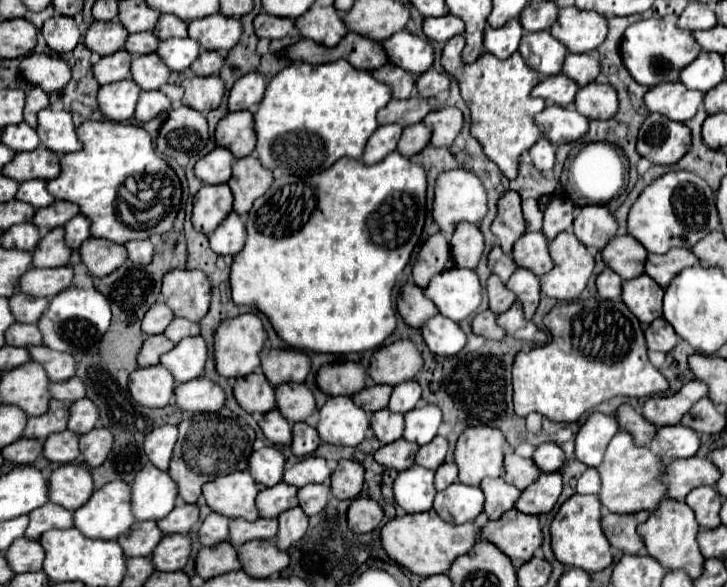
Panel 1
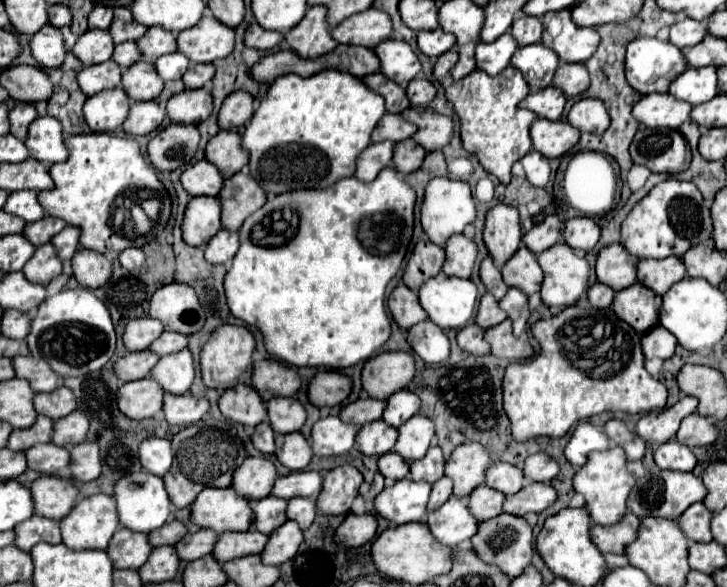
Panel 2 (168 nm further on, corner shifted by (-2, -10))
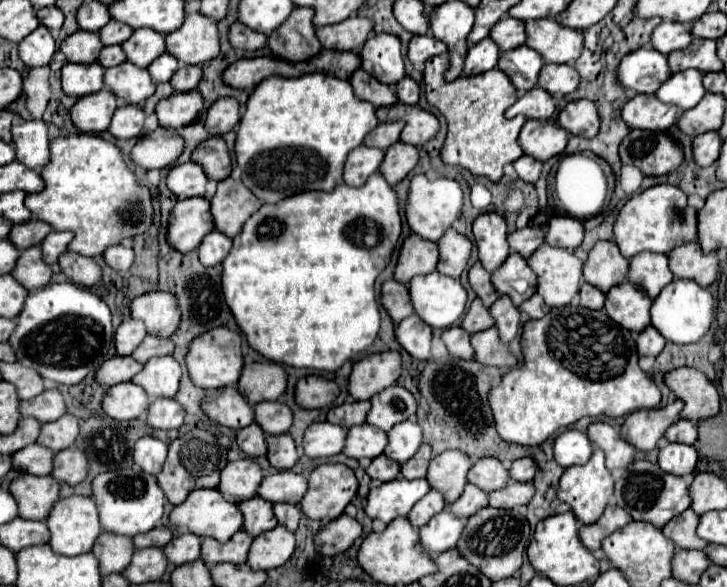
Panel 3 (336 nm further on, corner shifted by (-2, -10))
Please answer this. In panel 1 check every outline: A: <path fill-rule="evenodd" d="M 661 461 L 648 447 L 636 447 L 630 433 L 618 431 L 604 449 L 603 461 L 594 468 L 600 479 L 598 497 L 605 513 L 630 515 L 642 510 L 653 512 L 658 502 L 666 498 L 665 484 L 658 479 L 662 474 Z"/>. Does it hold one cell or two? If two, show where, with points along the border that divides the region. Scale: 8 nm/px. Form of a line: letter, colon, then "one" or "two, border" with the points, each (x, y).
A: one

